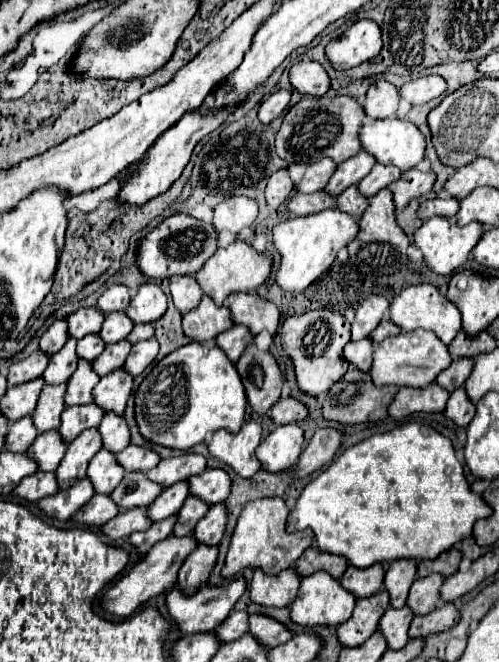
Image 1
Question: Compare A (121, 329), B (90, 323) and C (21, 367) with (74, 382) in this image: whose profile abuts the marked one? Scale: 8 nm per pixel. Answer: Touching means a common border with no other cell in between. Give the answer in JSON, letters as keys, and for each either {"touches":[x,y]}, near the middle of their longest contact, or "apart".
{"A":"apart","B":"apart","C":"apart"}

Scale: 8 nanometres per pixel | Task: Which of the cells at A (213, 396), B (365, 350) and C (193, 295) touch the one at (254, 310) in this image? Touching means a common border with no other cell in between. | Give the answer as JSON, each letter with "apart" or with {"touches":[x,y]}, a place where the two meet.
{"A":"apart","B":"apart","C":"apart"}

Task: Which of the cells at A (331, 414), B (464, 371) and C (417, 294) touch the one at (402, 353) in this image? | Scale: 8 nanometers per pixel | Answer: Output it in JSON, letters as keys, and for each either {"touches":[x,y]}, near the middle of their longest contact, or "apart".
{"A":{"touches":[380,386]},"B":{"touches":[443,370]},"C":{"touches":[427,330]}}

